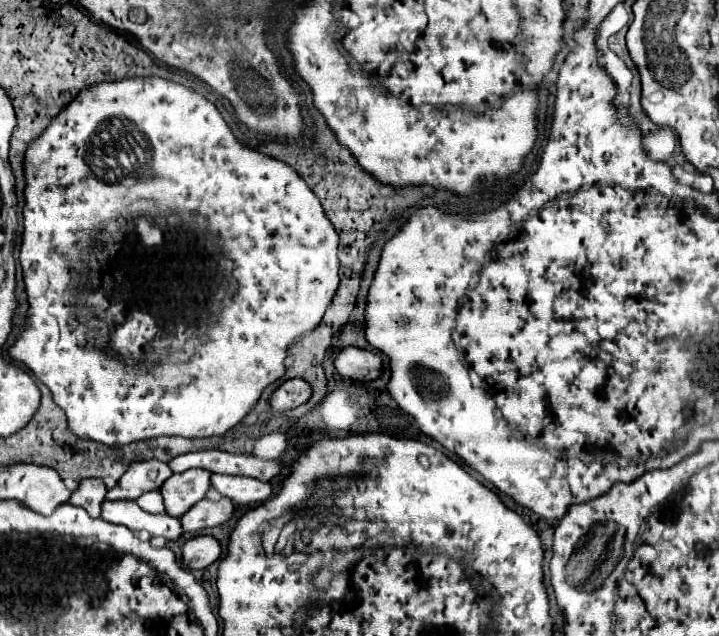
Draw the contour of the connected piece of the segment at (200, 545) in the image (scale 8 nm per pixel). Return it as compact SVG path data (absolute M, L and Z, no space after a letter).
M198 535L184 543L182 547L182 563L188 569L206 569L222 555L220 541L212 535Z

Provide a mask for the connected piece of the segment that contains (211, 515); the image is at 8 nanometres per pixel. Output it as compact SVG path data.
M222 497L218 503L214 501L198 501L198 505L194 505L188 513L184 513L180 517L184 531L200 531L200 529L208 529L208 527L216 527L222 525L226 521L232 519L234 515L234 501L228 497Z

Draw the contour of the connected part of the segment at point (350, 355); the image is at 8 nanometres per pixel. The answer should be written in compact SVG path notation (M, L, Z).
M346 347L338 353L334 361L340 375L352 379L352 381L374 381L382 375L382 357L378 357L372 351L358 349L358 347Z

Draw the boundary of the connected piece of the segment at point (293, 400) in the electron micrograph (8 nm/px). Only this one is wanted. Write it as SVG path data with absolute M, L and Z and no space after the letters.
M288 379L284 381L274 395L270 397L270 405L276 411L286 411L286 409L296 409L304 405L312 397L312 385L304 379Z

